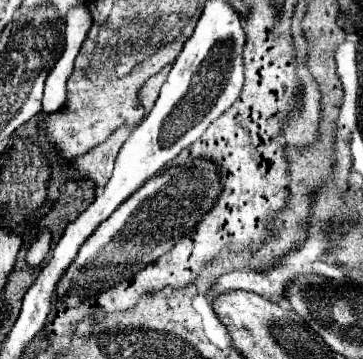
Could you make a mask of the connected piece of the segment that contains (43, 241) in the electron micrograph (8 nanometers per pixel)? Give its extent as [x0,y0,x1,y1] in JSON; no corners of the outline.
[26,230,50,266]

